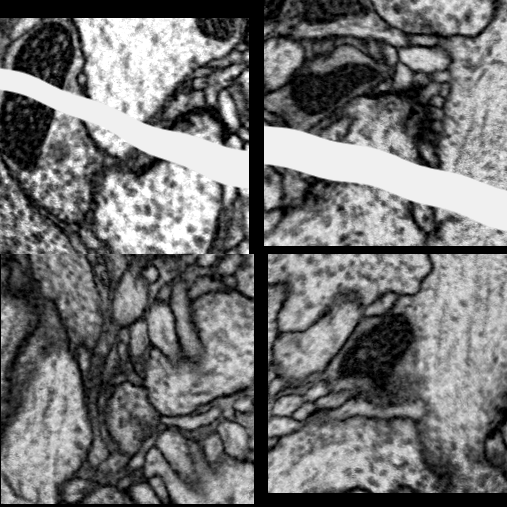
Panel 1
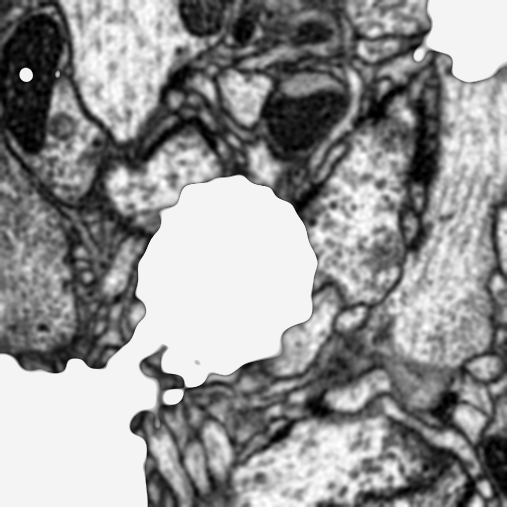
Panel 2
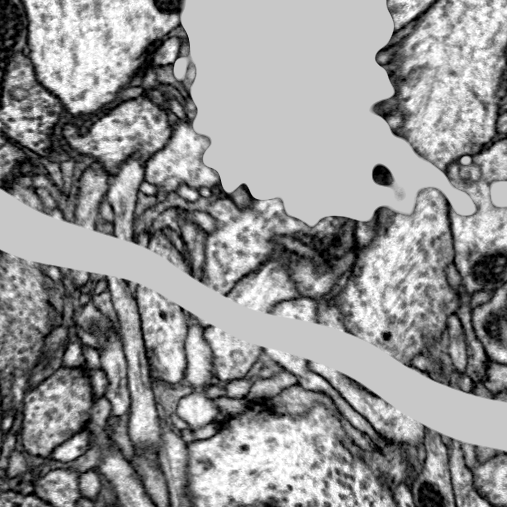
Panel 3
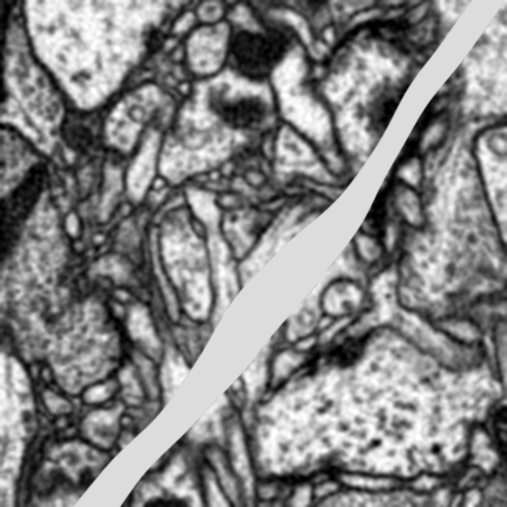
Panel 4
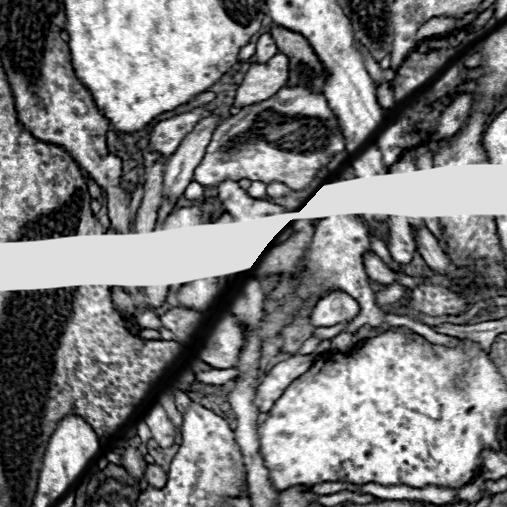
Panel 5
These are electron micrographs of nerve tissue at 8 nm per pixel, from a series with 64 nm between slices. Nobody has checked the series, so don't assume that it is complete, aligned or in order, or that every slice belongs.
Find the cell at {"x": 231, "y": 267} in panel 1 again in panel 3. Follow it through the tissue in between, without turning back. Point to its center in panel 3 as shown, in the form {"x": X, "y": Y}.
{"x": 203, "y": 221}

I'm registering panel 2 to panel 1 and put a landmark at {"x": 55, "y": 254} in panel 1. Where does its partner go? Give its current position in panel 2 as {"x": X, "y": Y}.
{"x": 33, "y": 254}

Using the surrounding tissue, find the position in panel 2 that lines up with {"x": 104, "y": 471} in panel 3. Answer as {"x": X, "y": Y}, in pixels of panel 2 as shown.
{"x": 165, "y": 474}

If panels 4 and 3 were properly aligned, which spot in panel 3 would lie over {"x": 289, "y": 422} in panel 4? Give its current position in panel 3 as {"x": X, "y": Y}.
{"x": 238, "y": 462}

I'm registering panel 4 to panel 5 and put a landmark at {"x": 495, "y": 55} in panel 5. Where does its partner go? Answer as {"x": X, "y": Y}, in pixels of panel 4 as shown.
{"x": 480, "y": 74}

